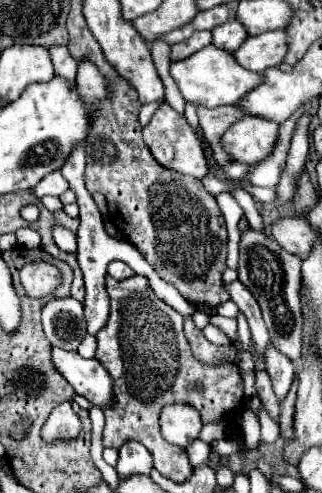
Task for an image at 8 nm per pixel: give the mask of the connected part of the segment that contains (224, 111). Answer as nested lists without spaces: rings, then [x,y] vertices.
[[[197,106],[197,116],[199,116],[199,126],[205,132],[205,138],[213,148],[215,160],[219,164],[231,164],[233,158],[225,152],[221,138],[225,134],[225,130],[229,130],[235,122],[239,122],[245,116],[245,110],[237,108],[237,106],[221,106],[221,108]]]

